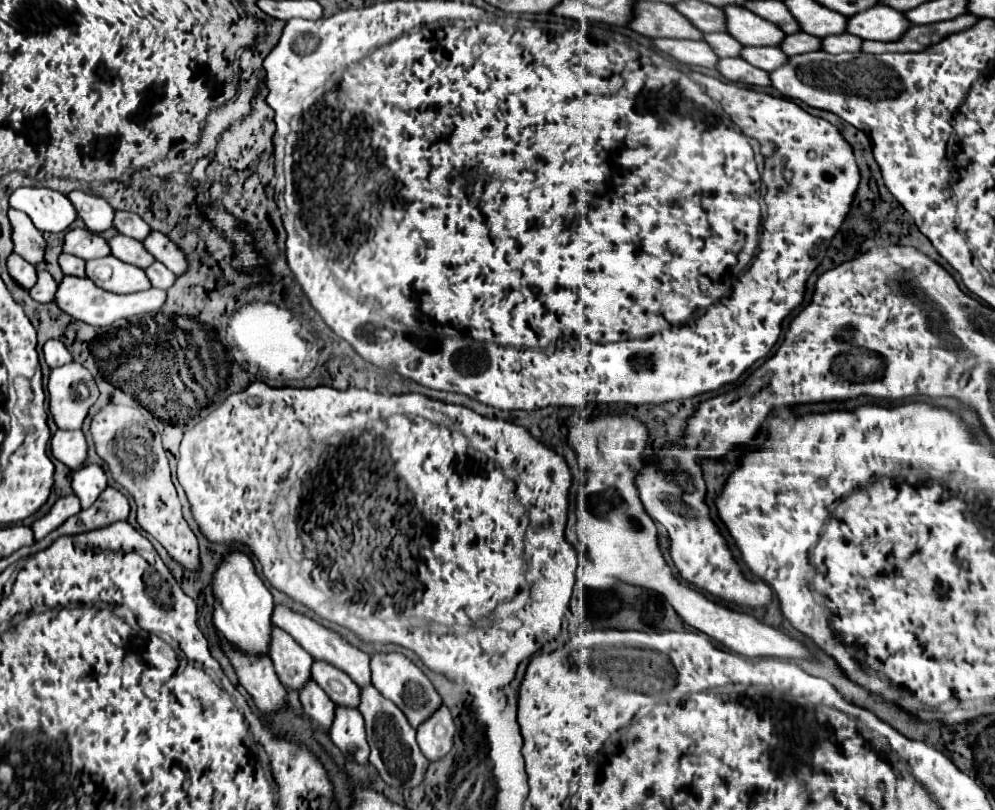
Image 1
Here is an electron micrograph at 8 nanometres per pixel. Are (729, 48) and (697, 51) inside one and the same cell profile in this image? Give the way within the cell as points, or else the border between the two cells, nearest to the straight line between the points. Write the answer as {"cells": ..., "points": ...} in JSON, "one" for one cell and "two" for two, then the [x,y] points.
{"cells":"two","points":[[704,40],[706,43],[709,43],[709,46],[713,48],[713,50],[720,56],[720,59]]}

